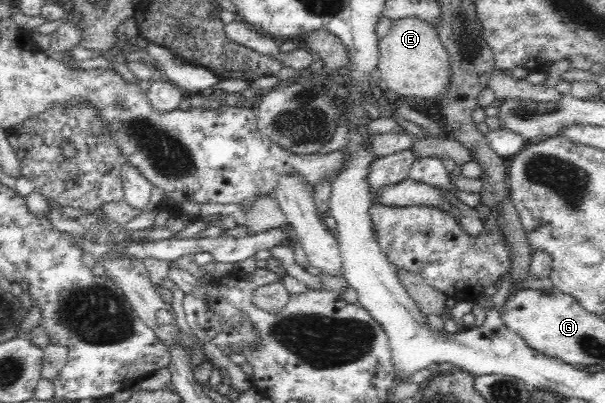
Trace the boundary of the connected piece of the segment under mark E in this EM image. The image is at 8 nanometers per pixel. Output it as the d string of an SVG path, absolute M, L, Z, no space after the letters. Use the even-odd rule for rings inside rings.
M414 17L395 20L387 34L381 36L378 48L379 83L384 89L399 94L401 100L412 97L435 99L449 85L449 54L432 23Z

